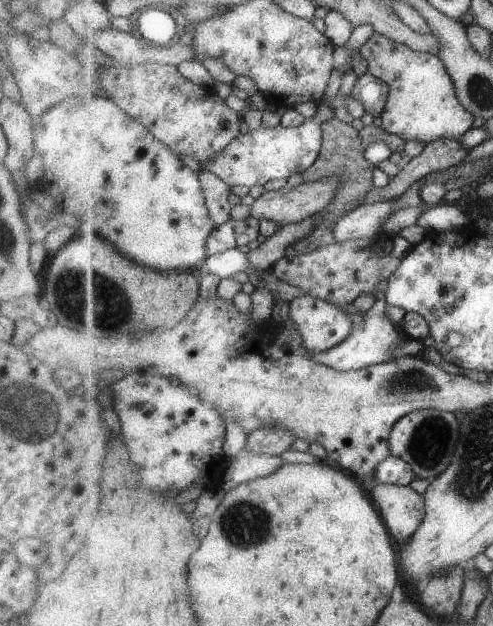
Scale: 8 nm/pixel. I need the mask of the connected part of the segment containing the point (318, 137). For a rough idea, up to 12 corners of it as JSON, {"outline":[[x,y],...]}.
{"outline":[[324,122],[258,127],[200,169],[227,185],[305,173]]}

